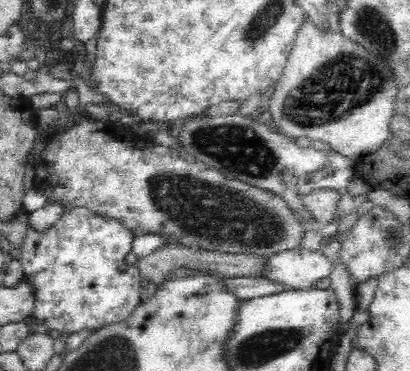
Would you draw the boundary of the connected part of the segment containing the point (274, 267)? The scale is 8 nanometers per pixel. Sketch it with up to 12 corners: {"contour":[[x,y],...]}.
{"contour":[[301,245],[270,257],[266,277],[312,289],[334,266]]}

